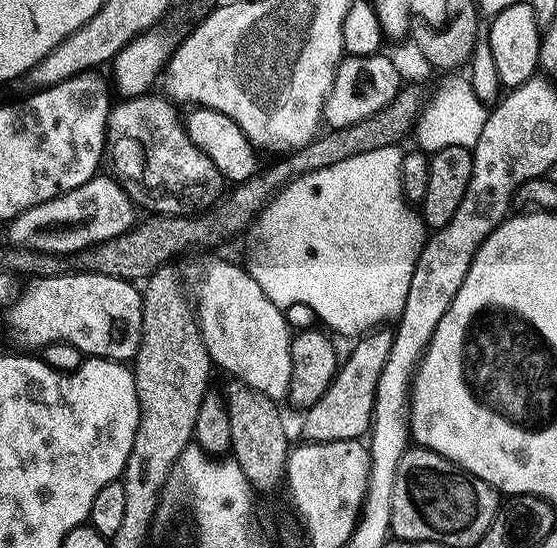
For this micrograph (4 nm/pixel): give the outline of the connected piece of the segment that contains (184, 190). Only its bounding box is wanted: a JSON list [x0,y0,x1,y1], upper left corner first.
[105,94,227,217]

